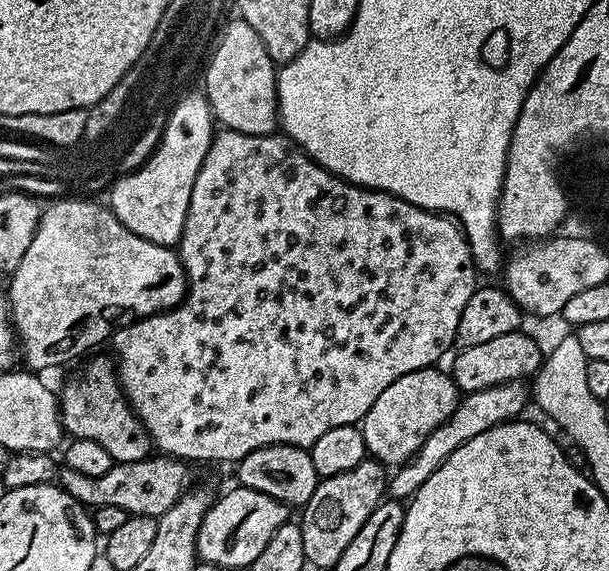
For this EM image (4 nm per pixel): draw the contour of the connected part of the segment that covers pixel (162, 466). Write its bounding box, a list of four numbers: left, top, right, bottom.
[57,456,191,518]

